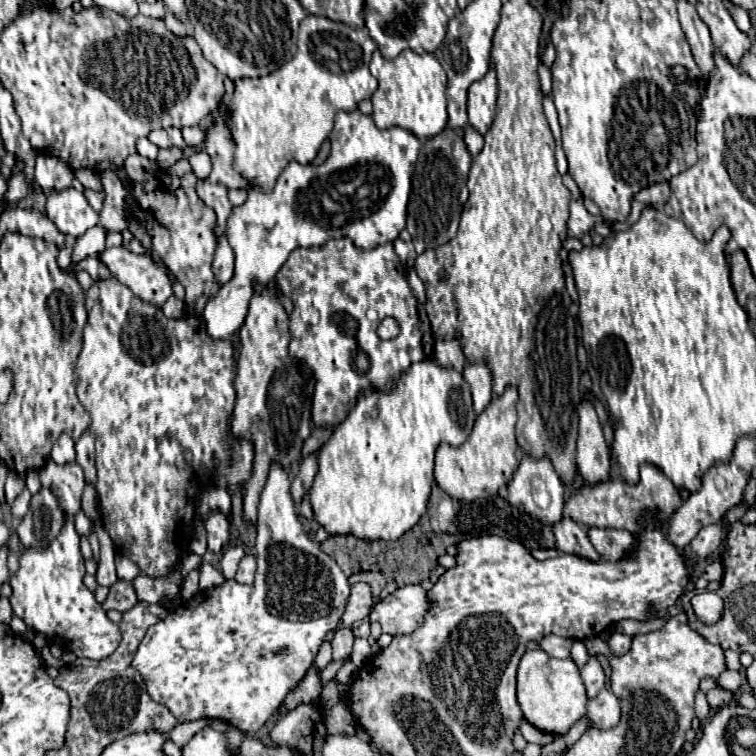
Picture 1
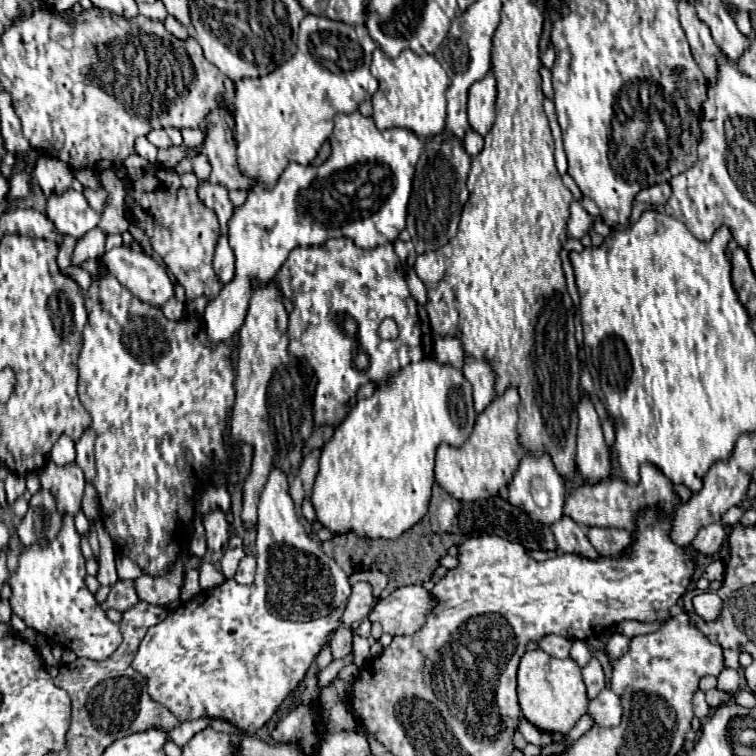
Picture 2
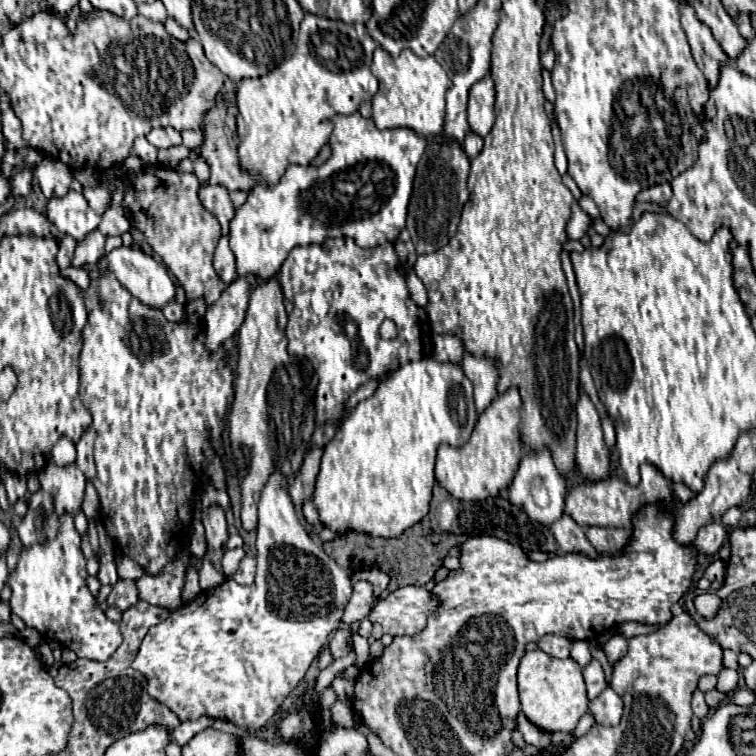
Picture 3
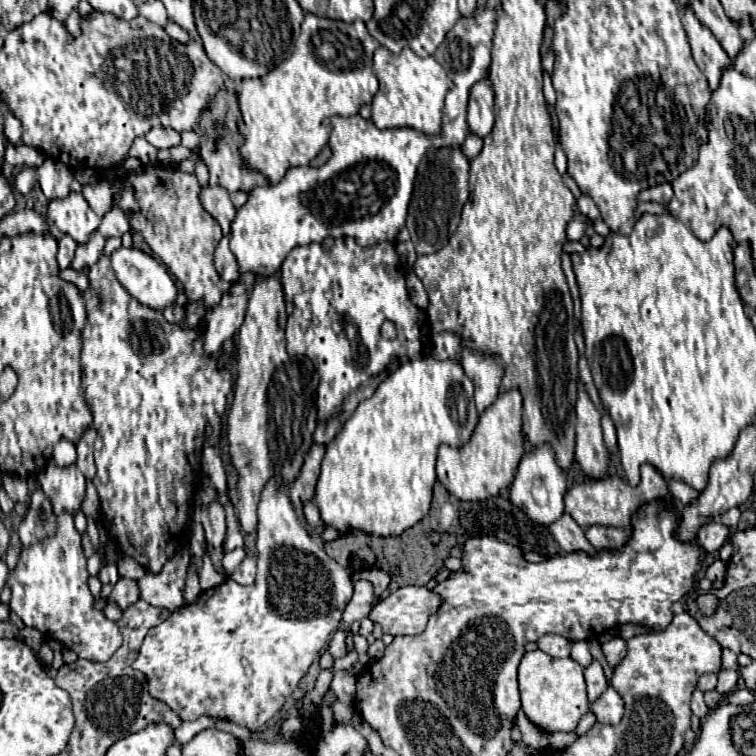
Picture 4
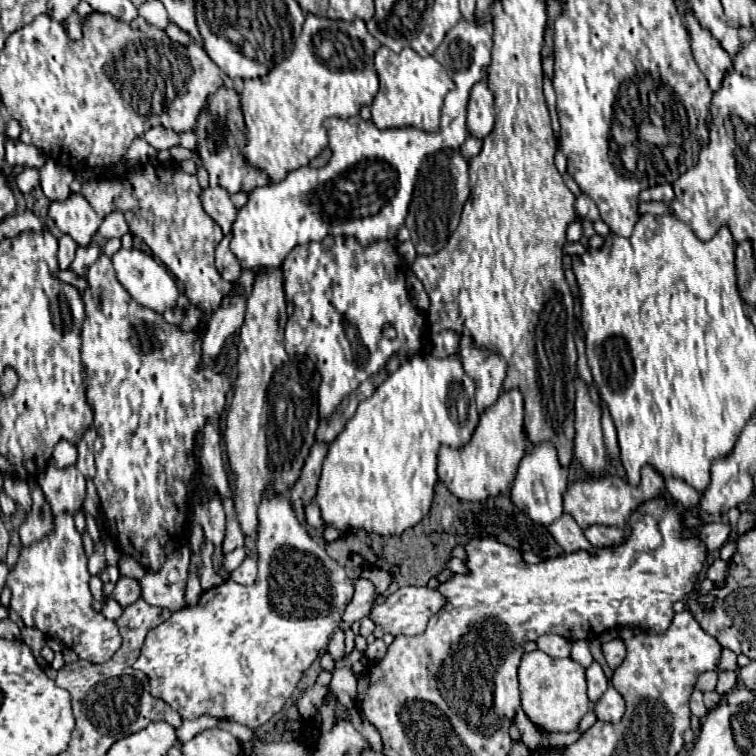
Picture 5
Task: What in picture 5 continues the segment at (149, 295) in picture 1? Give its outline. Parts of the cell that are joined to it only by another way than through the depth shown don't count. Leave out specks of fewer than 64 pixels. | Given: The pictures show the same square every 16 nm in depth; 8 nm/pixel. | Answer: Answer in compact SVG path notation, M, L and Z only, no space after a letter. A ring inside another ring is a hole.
M120 248L118 254L114 254L112 258L112 264L114 264L114 270L116 270L116 276L120 280L120 284L134 296L136 304L138 306L144 306L144 308L150 308L158 314L164 314L166 310L176 310L178 306L178 286L174 282L174 278L168 274L168 270L158 264L152 256L140 252L140 250L124 250Z

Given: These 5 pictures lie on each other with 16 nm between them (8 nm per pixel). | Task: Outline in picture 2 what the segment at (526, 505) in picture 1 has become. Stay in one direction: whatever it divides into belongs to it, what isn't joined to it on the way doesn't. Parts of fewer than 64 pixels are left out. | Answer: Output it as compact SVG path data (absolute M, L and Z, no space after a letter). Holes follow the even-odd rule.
M526 452L520 460L520 468L516 470L512 482L508 484L508 502L522 508L532 520L550 526L562 518L564 486L566 486L564 478L556 472L556 466L552 464L552 458L548 456L548 452L542 452L540 456Z

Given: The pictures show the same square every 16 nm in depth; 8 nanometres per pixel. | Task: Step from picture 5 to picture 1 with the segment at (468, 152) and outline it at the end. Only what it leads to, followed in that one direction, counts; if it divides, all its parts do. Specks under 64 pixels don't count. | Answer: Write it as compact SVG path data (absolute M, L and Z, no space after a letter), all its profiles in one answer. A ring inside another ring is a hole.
M472 126L466 128L466 132L464 132L464 142L466 142L466 148L468 148L470 156L476 156L476 154L480 152L480 148L484 146L484 138L482 138Z

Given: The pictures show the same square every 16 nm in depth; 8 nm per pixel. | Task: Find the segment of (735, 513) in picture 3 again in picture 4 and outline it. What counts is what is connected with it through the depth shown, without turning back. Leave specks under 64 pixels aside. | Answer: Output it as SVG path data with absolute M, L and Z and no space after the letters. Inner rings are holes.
M734 507L722 515L721 521L730 528L731 533L733 533L737 529L741 514L742 512L740 511L740 509L738 507Z

